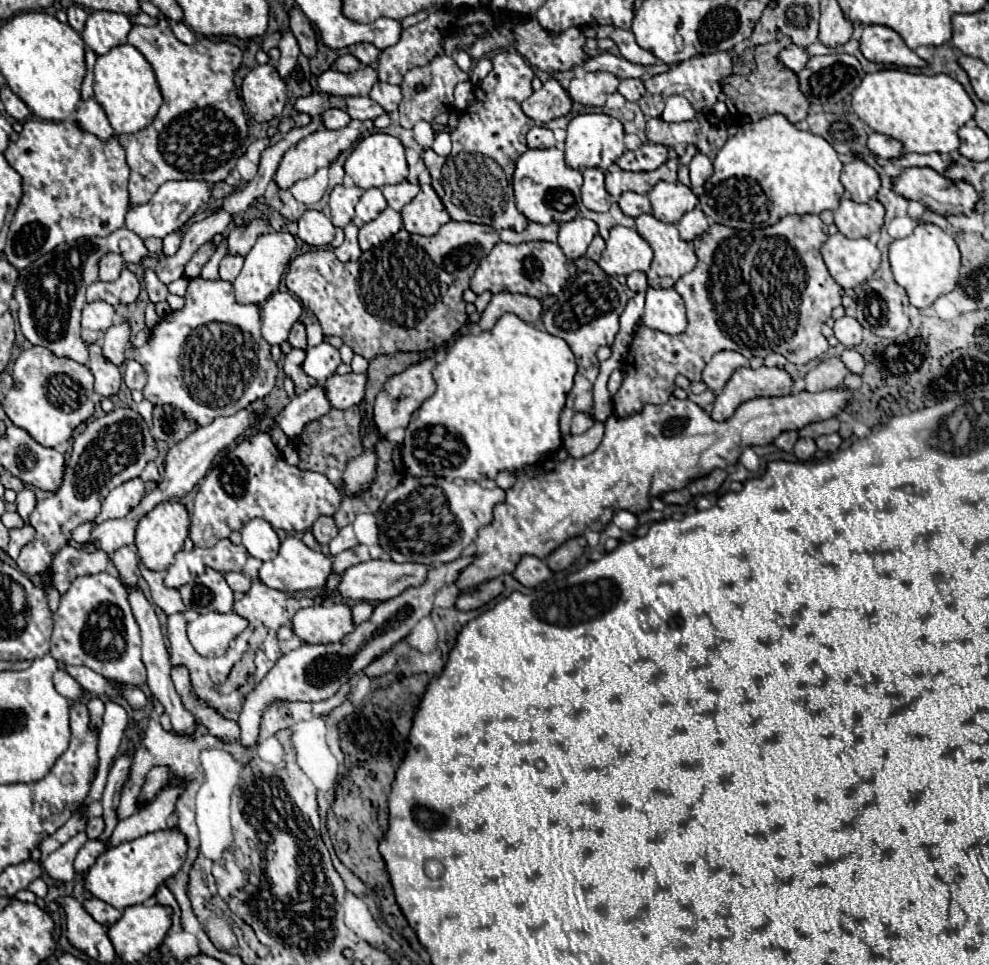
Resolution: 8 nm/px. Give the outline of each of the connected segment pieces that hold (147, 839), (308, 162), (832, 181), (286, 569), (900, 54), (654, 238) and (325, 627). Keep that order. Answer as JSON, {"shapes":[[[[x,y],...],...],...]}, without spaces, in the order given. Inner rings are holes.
{"shapes":[[[[163,829],[133,841],[125,841],[117,847],[107,849],[95,865],[89,869],[85,879],[85,889],[99,897],[101,901],[113,905],[115,909],[125,909],[131,905],[145,903],[157,887],[161,887],[169,877],[173,877],[187,857],[187,839],[179,829]]],[[[351,121],[347,127],[343,129],[337,129],[337,131],[329,131],[329,129],[317,129],[315,133],[311,133],[309,137],[301,139],[297,145],[293,145],[291,149],[287,149],[287,153],[283,155],[281,163],[279,163],[279,169],[277,169],[277,175],[275,175],[275,183],[277,187],[281,189],[289,189],[295,181],[299,179],[305,179],[305,177],[311,177],[317,169],[321,167],[329,167],[337,157],[339,153],[343,153],[345,149],[349,149],[355,139],[359,139],[363,135],[363,121]]],[[[769,115],[769,117],[765,117],[765,119],[757,121],[757,123],[747,123],[747,125],[739,127],[737,135],[733,135],[733,137],[729,137],[729,139],[725,141],[725,145],[719,149],[717,157],[713,159],[713,169],[715,169],[715,173],[713,173],[713,177],[705,183],[705,191],[703,191],[703,195],[699,195],[699,203],[701,203],[703,213],[705,213],[713,223],[719,223],[719,225],[725,225],[725,227],[733,227],[733,229],[747,229],[747,225],[751,225],[751,227],[755,227],[755,229],[757,229],[757,227],[763,229],[763,227],[775,225],[775,223],[777,223],[779,219],[783,219],[785,215],[793,215],[793,213],[797,213],[797,215],[805,215],[805,213],[819,215],[819,213],[825,211],[825,209],[835,211],[835,209],[839,207],[841,197],[843,197],[843,185],[841,185],[841,181],[839,181],[841,167],[843,167],[843,163],[839,161],[837,151],[835,151],[825,139],[821,139],[819,135],[813,135],[811,131],[799,131],[799,129],[795,129],[783,115]]],[[[287,537],[281,543],[281,549],[277,553],[275,559],[265,561],[259,569],[259,579],[277,591],[285,591],[285,593],[295,593],[295,591],[307,591],[307,589],[315,589],[315,587],[323,587],[327,581],[327,575],[331,573],[331,559],[319,551],[309,549],[299,537]]],[[[869,25],[863,29],[861,53],[875,63],[889,63],[897,67],[925,67],[923,61],[913,49],[909,49],[903,39],[885,25]]],[[[639,215],[635,217],[635,227],[655,253],[651,269],[659,277],[679,279],[695,267],[697,257],[693,253],[693,247],[679,239],[675,225],[663,223],[653,215]]],[[[341,603],[299,609],[291,623],[293,633],[309,645],[337,643],[355,627],[351,621],[351,609]]]]}

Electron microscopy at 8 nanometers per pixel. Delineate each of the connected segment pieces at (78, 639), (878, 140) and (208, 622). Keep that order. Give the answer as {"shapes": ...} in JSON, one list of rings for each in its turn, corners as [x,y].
{"shapes":[[[[97,573],[77,577],[67,593],[61,595],[59,609],[53,615],[51,657],[65,665],[85,665],[103,677],[117,679],[125,685],[143,685],[145,665],[141,661],[141,637],[137,621],[133,619],[125,587],[111,573]]],[[[871,133],[867,137],[867,149],[883,159],[893,159],[893,157],[901,157],[901,143],[897,143],[897,139],[891,139],[887,135],[881,133]]],[[[205,613],[187,623],[187,637],[199,655],[217,657],[243,629],[245,619],[237,613]]]]}

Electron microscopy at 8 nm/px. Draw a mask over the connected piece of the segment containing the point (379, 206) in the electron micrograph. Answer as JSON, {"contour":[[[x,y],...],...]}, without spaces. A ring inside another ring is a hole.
{"contour":[[[367,189],[367,191],[363,191],[363,195],[355,207],[353,223],[357,227],[361,227],[363,223],[373,221],[385,207],[387,207],[387,203],[385,203],[385,197],[381,195],[381,191],[379,189]]]}

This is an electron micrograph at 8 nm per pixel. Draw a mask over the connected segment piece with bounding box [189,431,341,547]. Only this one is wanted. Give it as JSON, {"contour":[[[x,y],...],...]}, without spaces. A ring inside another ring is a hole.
{"contour":[[[257,431],[237,443],[237,447],[203,477],[195,495],[189,537],[195,547],[213,547],[219,539],[229,537],[231,531],[241,529],[255,517],[287,533],[305,533],[321,515],[335,515],[339,505],[341,493],[325,475],[289,465],[275,447],[269,431]]]}

